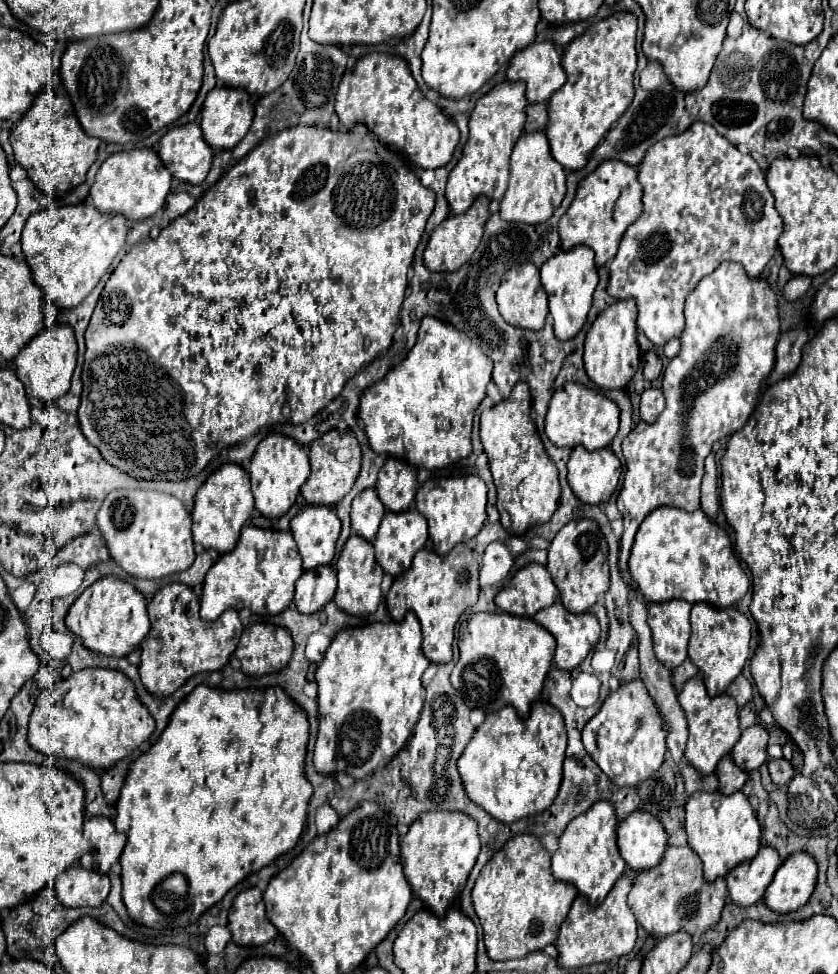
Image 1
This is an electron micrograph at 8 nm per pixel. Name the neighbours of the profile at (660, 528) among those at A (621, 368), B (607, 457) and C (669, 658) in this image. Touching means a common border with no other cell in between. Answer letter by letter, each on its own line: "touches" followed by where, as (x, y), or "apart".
A: apart
B: apart
C: touches (671, 600)

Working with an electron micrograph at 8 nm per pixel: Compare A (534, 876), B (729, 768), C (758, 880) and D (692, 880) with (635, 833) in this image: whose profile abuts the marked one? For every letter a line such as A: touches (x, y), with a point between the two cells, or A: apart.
A: apart
B: apart
C: apart
D: touches (655, 864)

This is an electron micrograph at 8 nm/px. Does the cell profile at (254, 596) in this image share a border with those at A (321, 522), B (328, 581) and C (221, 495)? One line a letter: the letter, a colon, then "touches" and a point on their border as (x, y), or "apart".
A: touches (298, 549)
B: touches (294, 586)
C: touches (237, 542)

